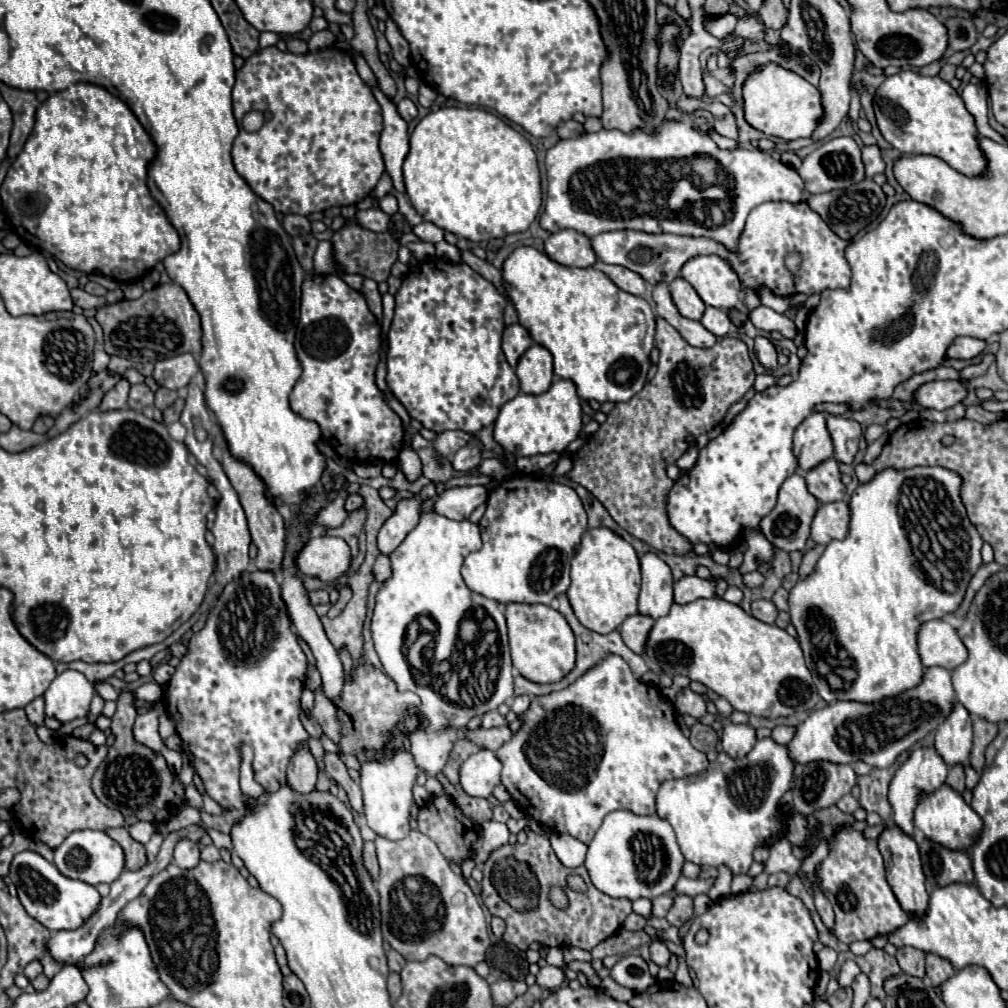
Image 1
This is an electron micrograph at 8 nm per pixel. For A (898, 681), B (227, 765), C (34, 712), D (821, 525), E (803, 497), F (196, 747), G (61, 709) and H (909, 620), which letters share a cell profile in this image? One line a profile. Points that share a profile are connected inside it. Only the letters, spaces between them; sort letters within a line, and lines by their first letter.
A H
B F
C
D
E
G

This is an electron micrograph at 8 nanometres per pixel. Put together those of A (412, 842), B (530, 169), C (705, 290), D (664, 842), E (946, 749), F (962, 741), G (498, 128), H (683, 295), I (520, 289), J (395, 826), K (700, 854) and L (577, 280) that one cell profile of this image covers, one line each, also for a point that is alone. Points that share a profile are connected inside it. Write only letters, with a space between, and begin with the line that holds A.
A
B G
C
D
E F
H
I L
J
K

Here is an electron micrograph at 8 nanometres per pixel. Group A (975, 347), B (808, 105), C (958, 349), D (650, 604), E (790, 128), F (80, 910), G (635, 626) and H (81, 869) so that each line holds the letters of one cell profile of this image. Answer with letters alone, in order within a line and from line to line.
A C
B E
D
F
G
H

